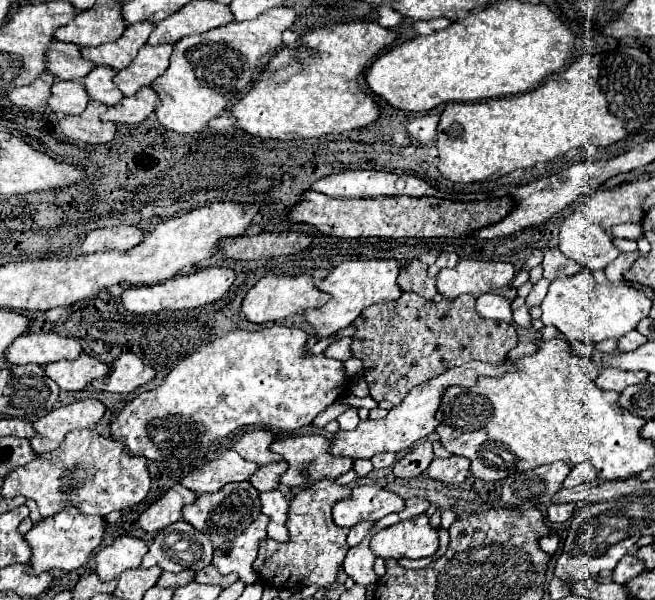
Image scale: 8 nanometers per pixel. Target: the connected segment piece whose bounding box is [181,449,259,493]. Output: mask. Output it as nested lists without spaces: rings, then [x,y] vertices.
[[[227,449],[223,455],[211,463],[205,463],[199,469],[193,469],[181,479],[181,485],[195,493],[219,491],[233,481],[249,481],[249,477],[259,469],[257,463],[245,461],[237,451]]]

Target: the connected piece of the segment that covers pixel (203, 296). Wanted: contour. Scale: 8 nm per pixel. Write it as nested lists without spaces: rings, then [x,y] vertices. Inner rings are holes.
[[[209,267],[191,275],[177,275],[167,279],[165,283],[151,287],[129,287],[121,299],[127,311],[131,313],[159,313],[159,311],[175,311],[175,309],[195,309],[213,301],[219,301],[235,281],[235,271],[225,267]]]

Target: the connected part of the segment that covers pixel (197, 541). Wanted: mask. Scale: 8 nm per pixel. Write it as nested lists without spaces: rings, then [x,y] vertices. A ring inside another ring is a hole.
[[[177,521],[159,531],[143,557],[141,567],[159,565],[163,571],[201,571],[211,565],[213,543],[209,535],[197,531],[187,521]]]

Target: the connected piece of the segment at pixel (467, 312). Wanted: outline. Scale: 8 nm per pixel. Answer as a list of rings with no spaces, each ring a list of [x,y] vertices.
[[[403,293],[399,301],[395,303],[375,303],[359,315],[353,323],[357,327],[357,333],[353,335],[355,341],[351,345],[351,353],[359,359],[363,359],[365,365],[365,379],[369,383],[371,397],[375,401],[391,401],[393,405],[401,405],[403,397],[417,385],[427,383],[435,375],[455,367],[463,365],[467,361],[487,361],[487,363],[501,363],[507,359],[507,353],[517,347],[517,333],[515,327],[505,321],[493,321],[483,319],[477,315],[473,307],[471,295],[461,295],[457,299],[443,299],[439,303],[425,301],[415,293]]]

